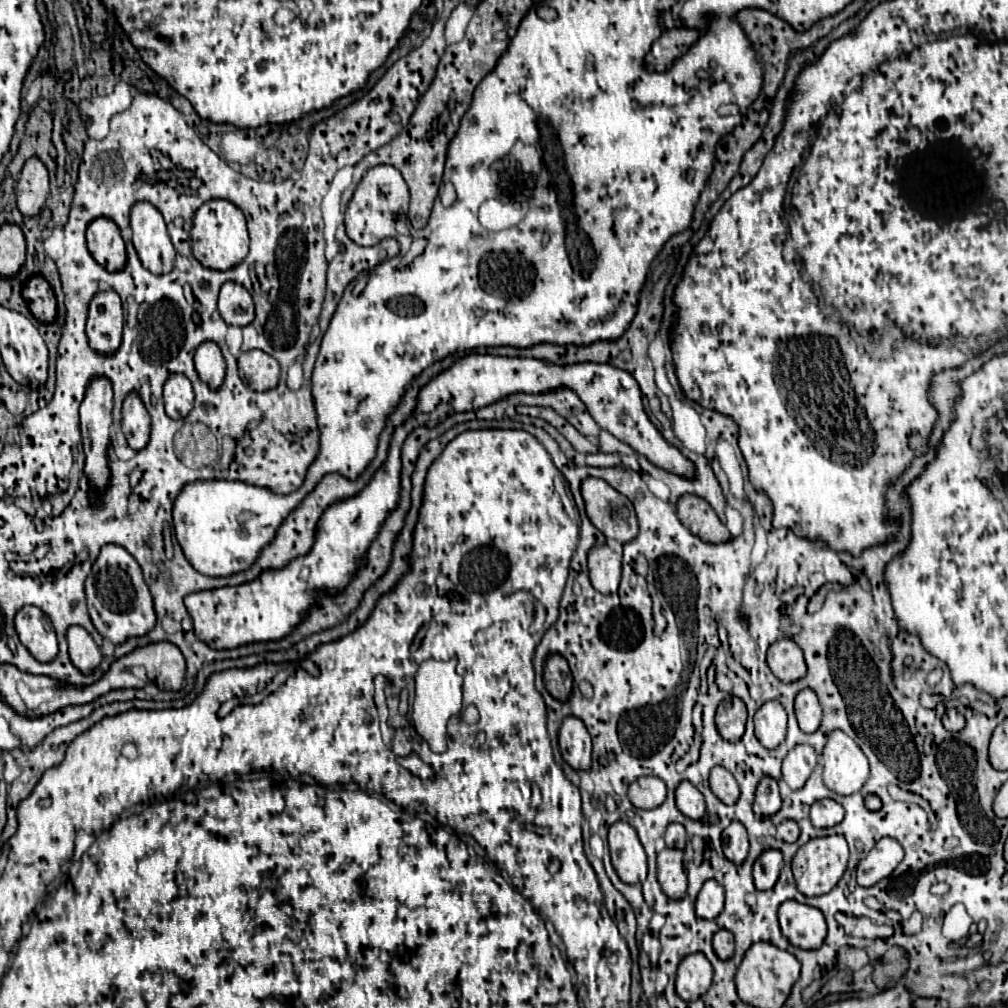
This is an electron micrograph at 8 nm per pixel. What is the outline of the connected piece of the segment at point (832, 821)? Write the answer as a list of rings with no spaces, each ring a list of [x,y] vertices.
[[[830,798],[814,802],[810,808],[810,820],[816,828],[832,828],[840,824],[842,818],[844,818],[844,808]]]

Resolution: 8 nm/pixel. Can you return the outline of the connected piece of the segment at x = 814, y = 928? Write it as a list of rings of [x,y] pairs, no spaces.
[[[788,900],[778,910],[782,934],[792,946],[814,950],[820,948],[826,938],[826,920],[818,908]]]

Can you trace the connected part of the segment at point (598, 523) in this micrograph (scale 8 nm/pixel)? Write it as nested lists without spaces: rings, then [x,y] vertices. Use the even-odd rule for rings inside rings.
[[[586,478],[582,482],[582,496],[586,502],[586,514],[592,524],[604,532],[608,538],[616,538],[618,542],[626,544],[636,538],[638,522],[634,514],[632,502],[616,492],[608,482],[600,478]],[[622,512],[624,520],[616,520]]]

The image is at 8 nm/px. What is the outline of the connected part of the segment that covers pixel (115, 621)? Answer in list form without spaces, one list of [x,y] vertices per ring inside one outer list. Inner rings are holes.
[[[106,544],[100,550],[100,556],[94,562],[90,576],[86,578],[86,600],[94,628],[104,640],[110,640],[112,644],[124,644],[128,638],[144,636],[156,624],[152,596],[142,578],[142,570],[130,552],[122,546]]]

